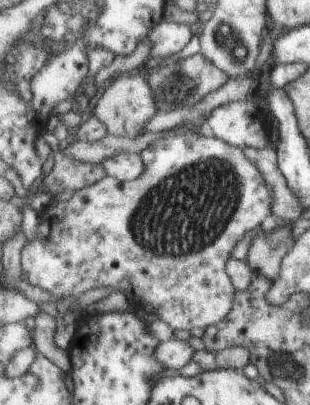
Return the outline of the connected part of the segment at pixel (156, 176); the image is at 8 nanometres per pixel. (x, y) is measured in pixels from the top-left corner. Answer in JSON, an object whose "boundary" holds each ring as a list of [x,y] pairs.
{"boundary":[[[198,132],[190,135],[166,136],[155,141],[142,157],[145,161],[144,173],[134,181],[124,182],[115,177],[108,176],[102,181],[78,191],[75,191],[68,201],[52,200],[48,209],[40,213],[40,223],[37,229],[37,239],[29,243],[22,252],[22,265],[28,280],[51,293],[65,293],[66,295],[80,295],[89,289],[100,286],[114,287],[115,290],[131,291],[138,295],[142,303],[151,303],[155,309],[154,314],[162,318],[174,329],[187,329],[194,327],[209,328],[218,326],[223,322],[235,307],[234,285],[227,272],[228,262],[234,247],[244,239],[244,235],[256,229],[270,213],[273,213],[275,203],[275,189],[265,180],[260,168],[248,157],[245,151],[238,146],[229,144],[218,136],[206,137]]]}

